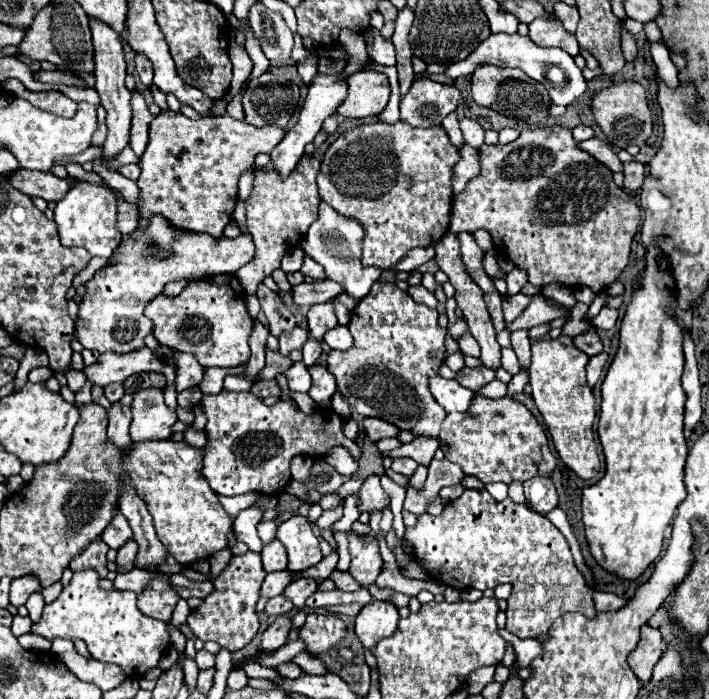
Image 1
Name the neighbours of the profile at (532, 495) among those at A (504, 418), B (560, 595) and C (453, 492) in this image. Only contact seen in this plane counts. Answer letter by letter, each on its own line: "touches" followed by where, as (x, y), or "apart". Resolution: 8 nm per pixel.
A: touches (536, 476)
B: touches (538, 512)
C: apart

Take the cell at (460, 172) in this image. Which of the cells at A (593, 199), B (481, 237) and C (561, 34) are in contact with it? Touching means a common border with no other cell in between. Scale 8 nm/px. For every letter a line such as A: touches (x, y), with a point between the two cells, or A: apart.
A: touches (471, 177)
B: apart
C: apart

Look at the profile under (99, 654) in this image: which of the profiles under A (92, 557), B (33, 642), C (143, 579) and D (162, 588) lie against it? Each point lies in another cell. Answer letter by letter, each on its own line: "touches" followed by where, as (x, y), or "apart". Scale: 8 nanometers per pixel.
A: touches (90, 568)
B: touches (41, 636)
C: touches (126, 589)
D: touches (146, 614)

